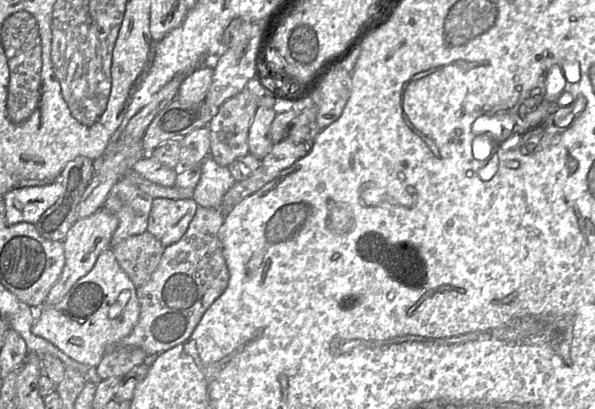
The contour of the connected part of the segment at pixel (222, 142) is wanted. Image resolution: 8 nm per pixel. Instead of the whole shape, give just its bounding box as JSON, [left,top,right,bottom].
[208,88,257,166]

